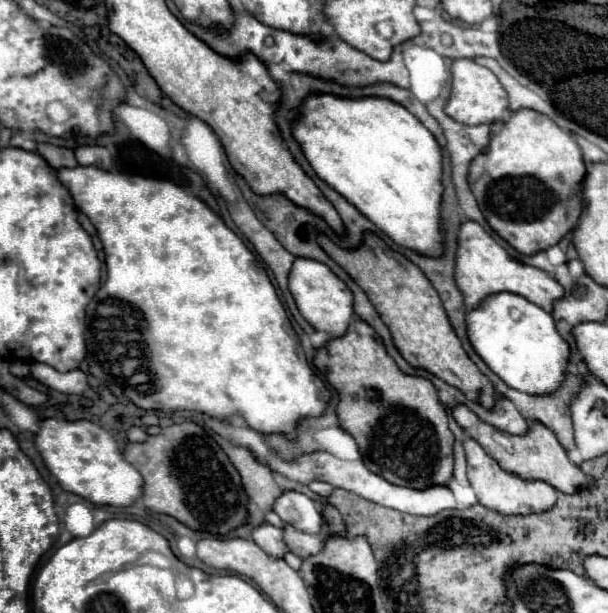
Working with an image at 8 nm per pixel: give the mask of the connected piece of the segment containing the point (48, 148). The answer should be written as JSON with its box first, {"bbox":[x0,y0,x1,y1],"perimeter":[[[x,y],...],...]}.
{"bbox":[37,145,77,169],"perimeter":[[[37,145],[37,153],[55,169],[61,167],[77,167],[77,159],[71,149],[55,147],[55,145]]]}

